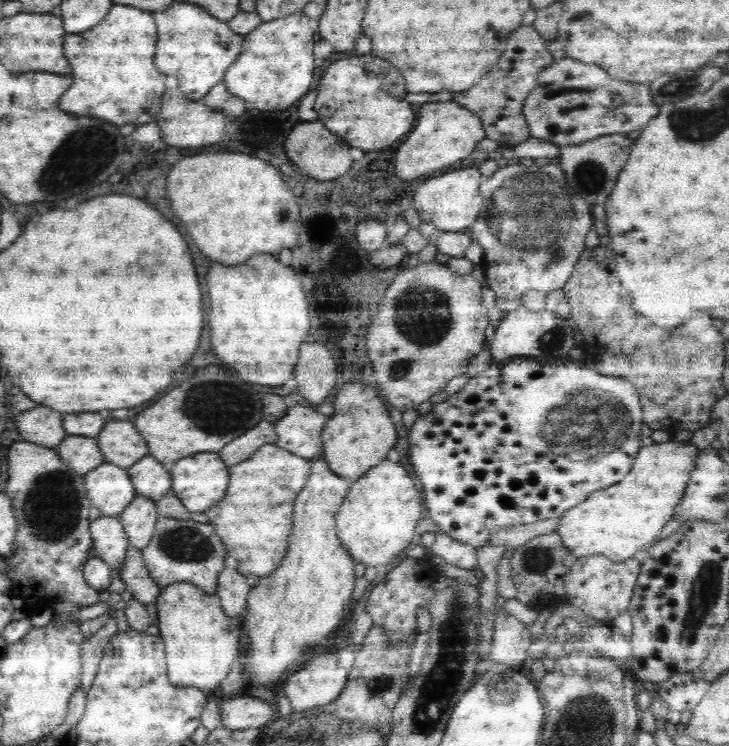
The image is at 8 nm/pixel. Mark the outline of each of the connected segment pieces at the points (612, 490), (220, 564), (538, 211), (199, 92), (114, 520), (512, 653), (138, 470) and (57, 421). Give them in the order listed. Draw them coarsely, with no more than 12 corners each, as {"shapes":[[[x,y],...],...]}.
{"shapes":[[[642,447],[558,519],[577,559],[638,557],[673,518],[698,447]],[[160,517],[141,552],[159,587],[215,594],[225,568],[216,530]],[[549,161],[483,177],[468,228],[496,304],[562,289],[592,204]],[[194,4],[153,13],[156,68],[200,101],[244,38]],[[119,516],[90,523],[95,556],[120,571],[130,548]],[[506,610],[496,611],[492,660],[518,667],[535,638]],[[153,456],[127,471],[137,495],[157,501],[171,493],[172,476]],[[46,406],[20,414],[24,440],[49,449],[66,438],[60,412]]]}

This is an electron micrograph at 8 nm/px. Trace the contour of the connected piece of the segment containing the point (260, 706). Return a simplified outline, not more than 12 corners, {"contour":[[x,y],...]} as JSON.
{"contour":[[258,697],[220,702],[224,728],[261,728],[276,719]]}

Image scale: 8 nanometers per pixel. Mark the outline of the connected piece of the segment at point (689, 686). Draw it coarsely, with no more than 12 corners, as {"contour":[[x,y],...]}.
{"contour":[[674,672],[656,691],[671,709],[693,712],[710,683]]}

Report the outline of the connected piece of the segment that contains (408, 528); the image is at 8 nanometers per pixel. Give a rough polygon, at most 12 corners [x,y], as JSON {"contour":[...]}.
{"contour":[[384,458],[352,484],[336,516],[355,563],[396,560],[422,496]]}

